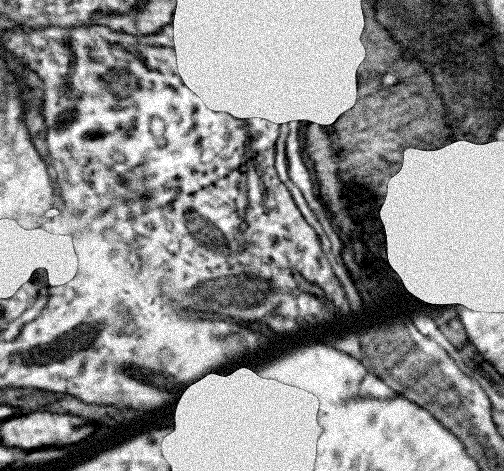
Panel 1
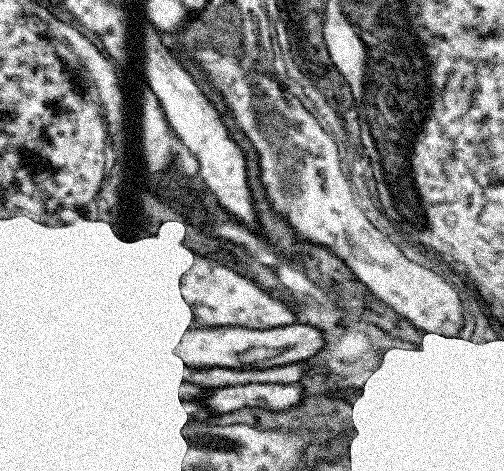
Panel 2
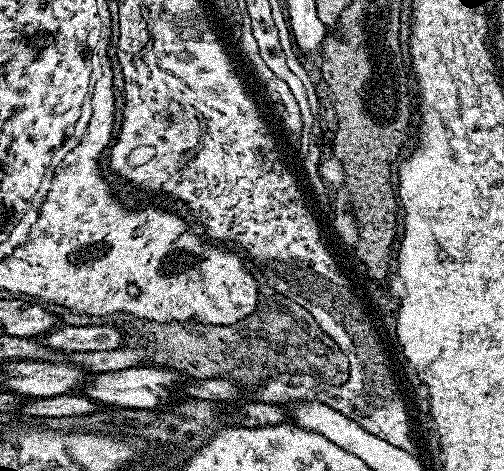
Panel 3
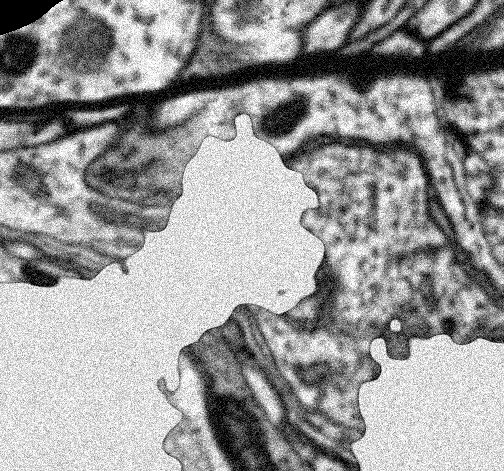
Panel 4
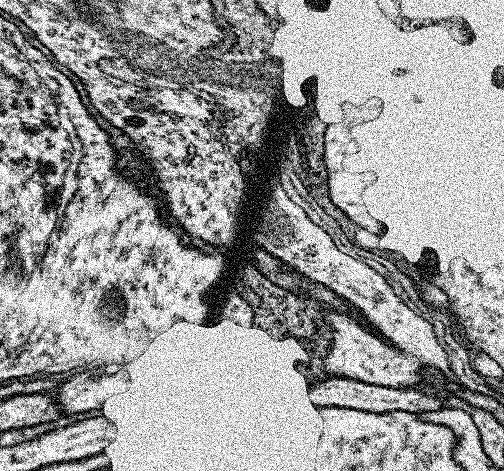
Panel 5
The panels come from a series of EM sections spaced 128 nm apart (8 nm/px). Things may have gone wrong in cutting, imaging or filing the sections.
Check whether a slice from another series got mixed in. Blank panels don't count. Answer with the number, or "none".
none

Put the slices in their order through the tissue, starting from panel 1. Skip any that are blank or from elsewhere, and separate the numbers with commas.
1, 3, 4, 5, 2

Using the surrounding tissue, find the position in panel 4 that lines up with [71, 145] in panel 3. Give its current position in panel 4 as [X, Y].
[453, 153]

